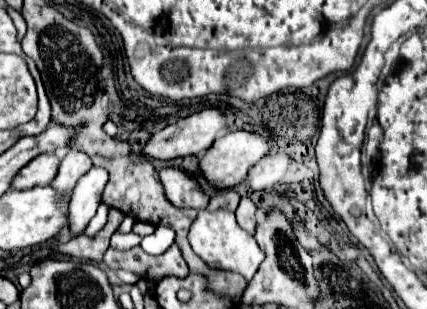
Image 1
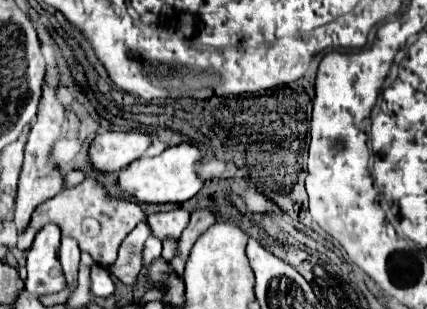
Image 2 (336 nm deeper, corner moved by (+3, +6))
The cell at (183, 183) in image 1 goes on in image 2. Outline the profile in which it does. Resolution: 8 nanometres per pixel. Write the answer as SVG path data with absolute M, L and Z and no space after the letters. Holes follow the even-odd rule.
M176 208L170 212L156 212L148 216L148 226L156 238L174 236L178 238L190 220L190 212L184 208Z

